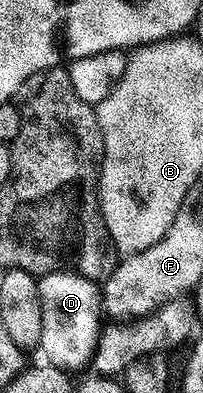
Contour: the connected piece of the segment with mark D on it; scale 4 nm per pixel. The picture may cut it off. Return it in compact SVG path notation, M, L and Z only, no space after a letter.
M52 272L37 282L39 306L43 310L43 334L40 351L50 365L62 370L81 368L99 348L103 329L103 292L98 281L83 278L77 272Z

